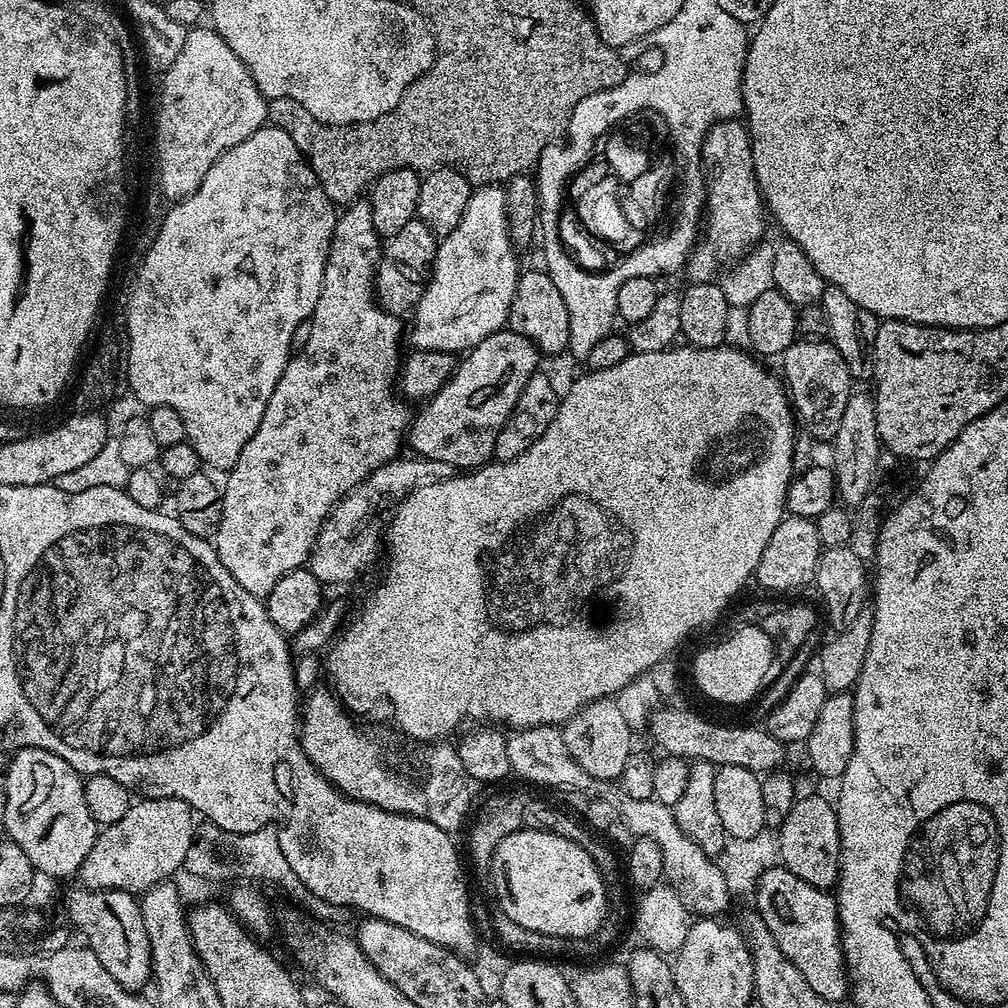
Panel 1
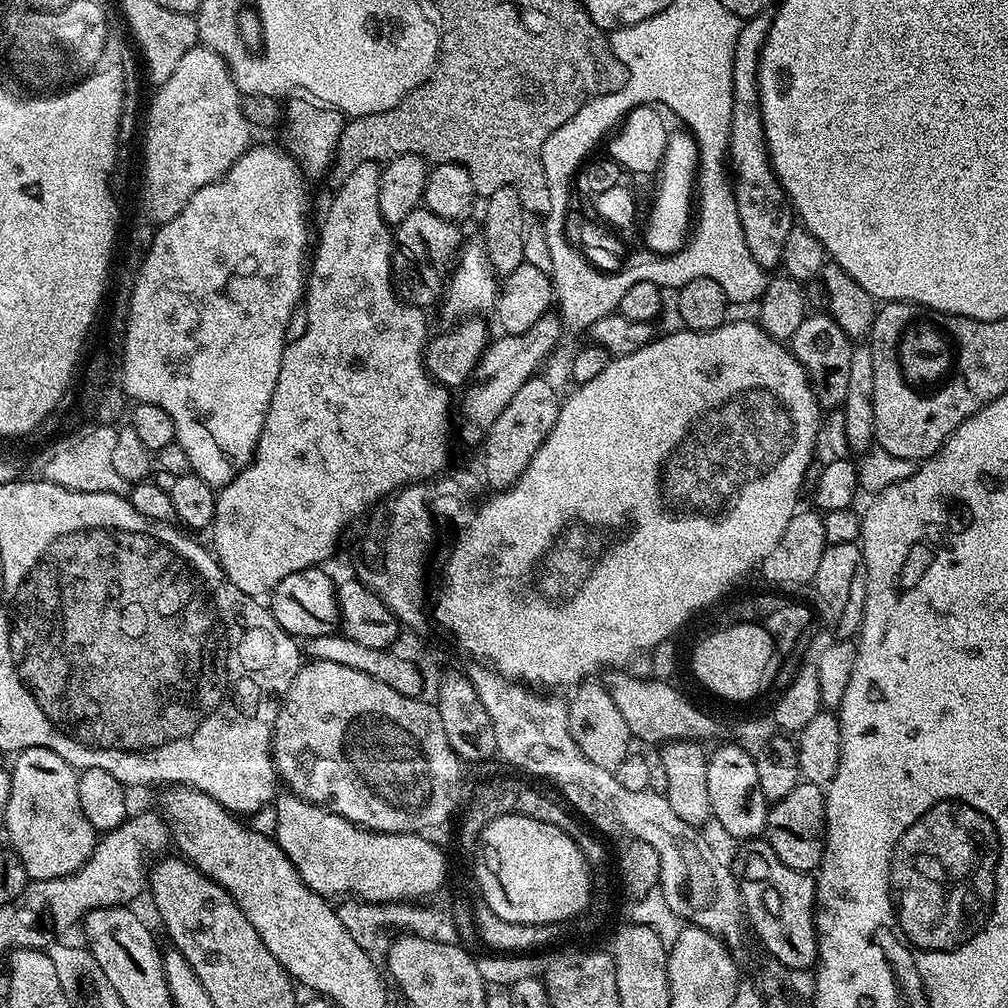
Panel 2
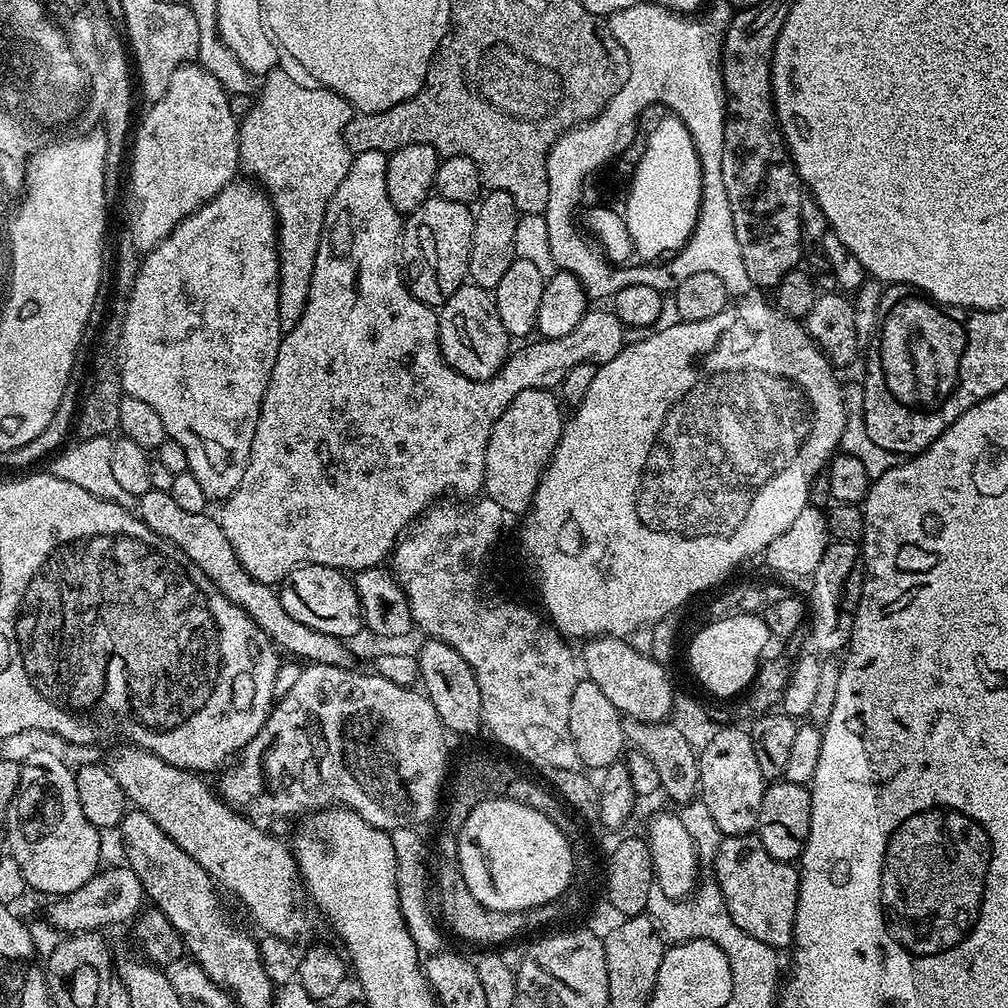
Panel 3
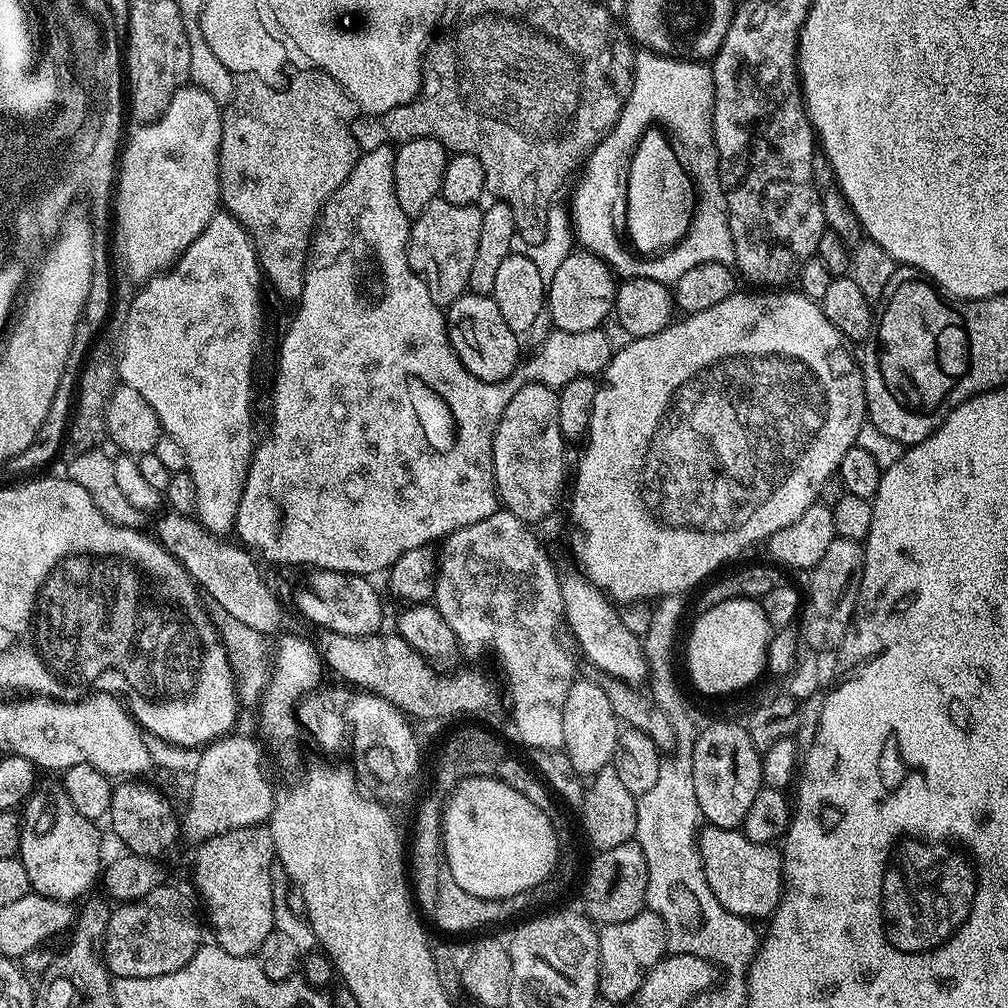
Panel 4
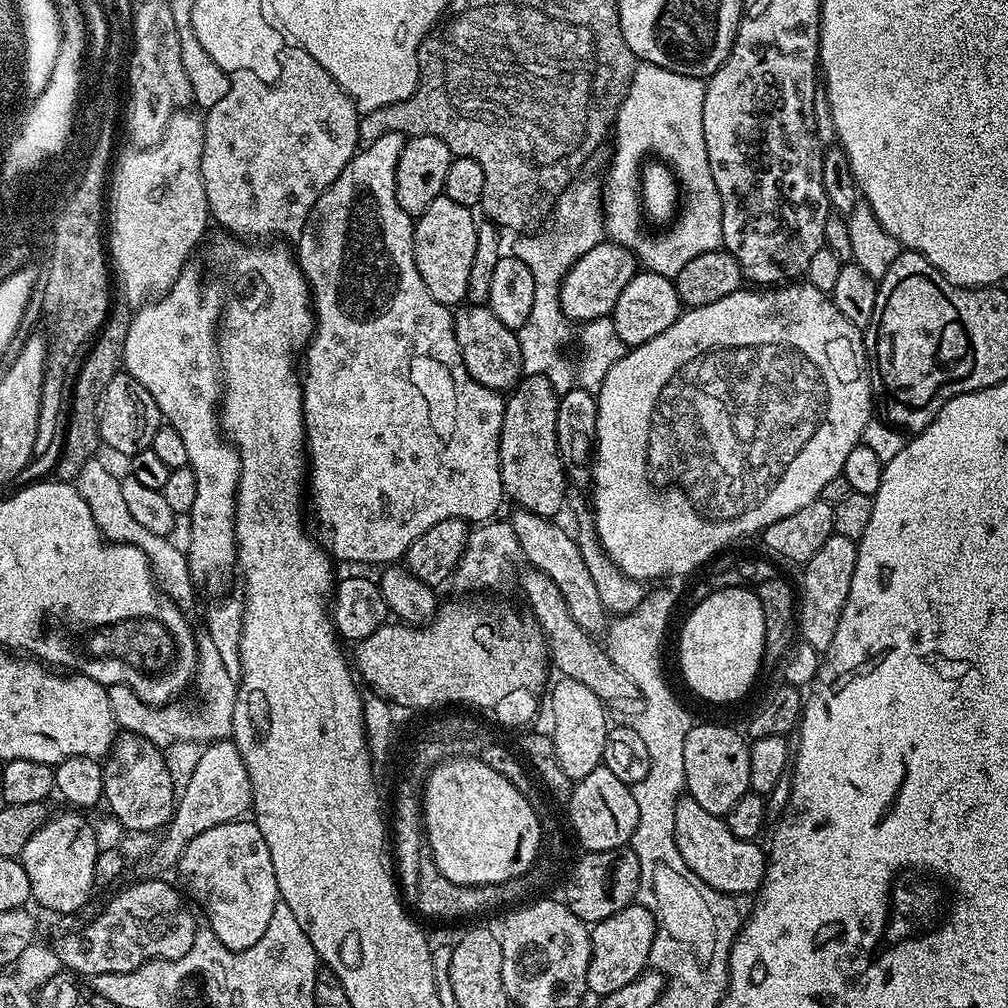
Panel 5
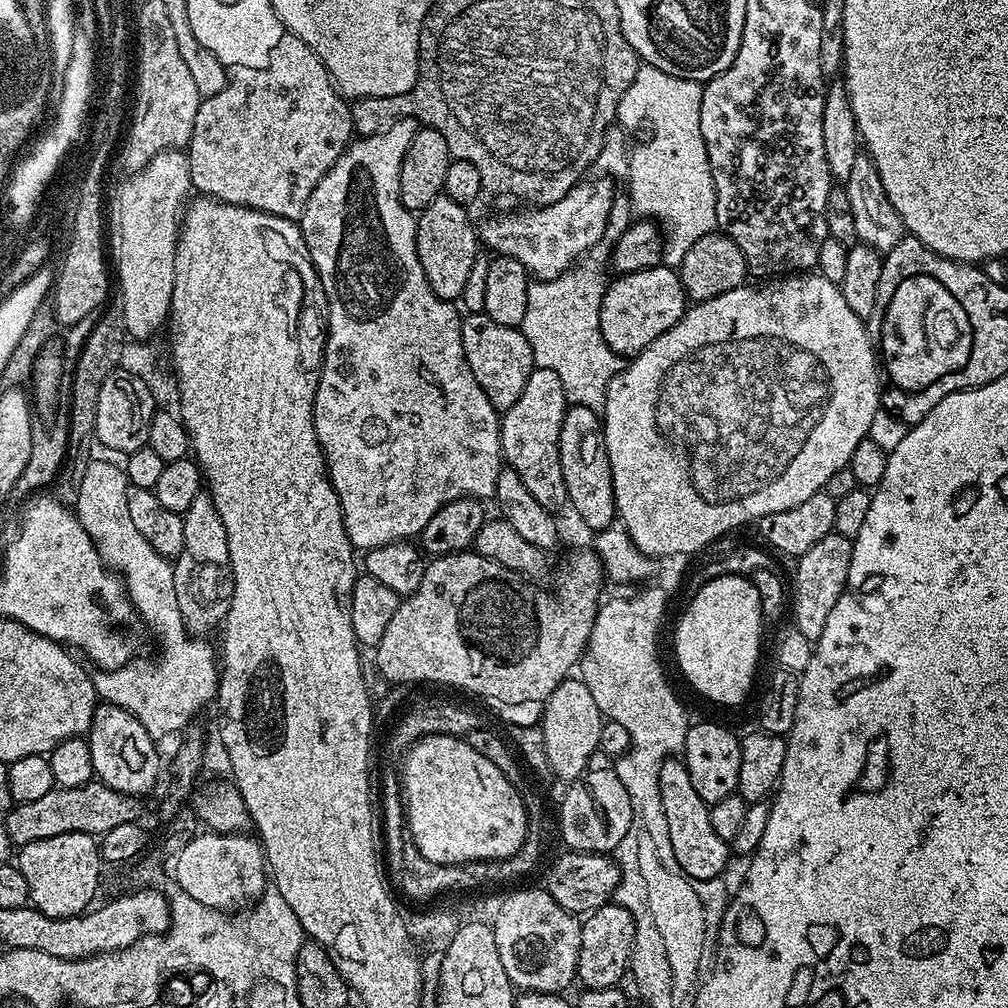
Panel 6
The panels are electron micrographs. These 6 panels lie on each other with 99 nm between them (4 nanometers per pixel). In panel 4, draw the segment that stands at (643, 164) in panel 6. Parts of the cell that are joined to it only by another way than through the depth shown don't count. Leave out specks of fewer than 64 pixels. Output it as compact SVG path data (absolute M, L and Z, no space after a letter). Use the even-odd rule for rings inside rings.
M647 50L636 52L636 69L628 101L622 106L618 122L610 134L606 134L589 154L582 168L584 177L570 203L570 220L579 247L600 257L617 277L624 280L650 278L675 286L682 274L694 270L694 266L702 266L702 262L735 265L728 207L718 170L720 159L712 133L713 102L714 82L707 63L659 56L657 52ZM653 126L659 126L666 133L678 162L695 185L695 208L684 236L667 251L645 258L630 250L621 229L616 229L616 203L619 205L627 194L628 171L639 140Z

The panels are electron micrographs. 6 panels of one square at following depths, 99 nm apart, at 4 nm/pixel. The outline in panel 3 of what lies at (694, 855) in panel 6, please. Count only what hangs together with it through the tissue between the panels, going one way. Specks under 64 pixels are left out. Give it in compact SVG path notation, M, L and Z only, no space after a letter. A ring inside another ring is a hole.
M752 834L724 836L715 845L715 852L714 879L720 887L724 907L732 916L732 921L742 926L746 934L758 938L758 942L766 942L777 950L787 949L796 921L796 899L800 897L799 871L789 861L770 855L762 842Z

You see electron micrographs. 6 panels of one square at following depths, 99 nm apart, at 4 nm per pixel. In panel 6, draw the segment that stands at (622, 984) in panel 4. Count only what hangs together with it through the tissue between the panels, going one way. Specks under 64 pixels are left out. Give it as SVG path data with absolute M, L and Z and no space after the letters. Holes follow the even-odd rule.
M609 902L598 910L587 913L580 925L576 980L584 983L585 989L617 987L632 963L635 933L634 918L630 910L626 910L621 904Z

